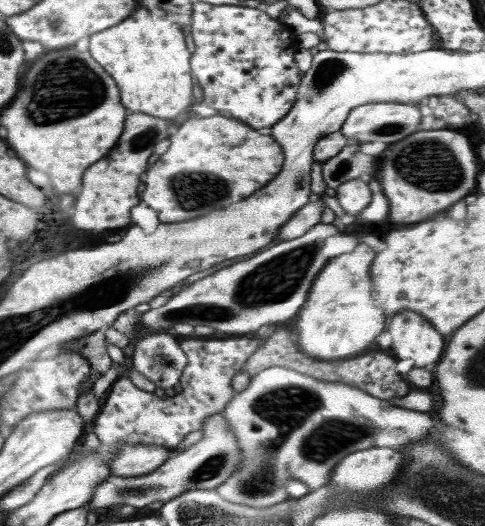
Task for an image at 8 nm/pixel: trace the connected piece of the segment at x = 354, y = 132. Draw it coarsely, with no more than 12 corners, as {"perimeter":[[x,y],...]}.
{"perimeter":[[415,105],[353,108],[340,127],[359,143],[401,141],[419,131]]}

